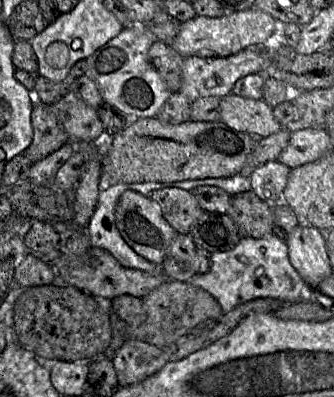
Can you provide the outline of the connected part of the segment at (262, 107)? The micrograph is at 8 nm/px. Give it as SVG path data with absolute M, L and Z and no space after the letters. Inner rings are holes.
M230 93L220 98L220 121L239 132L266 138L280 129L273 108L263 99L244 98Z

